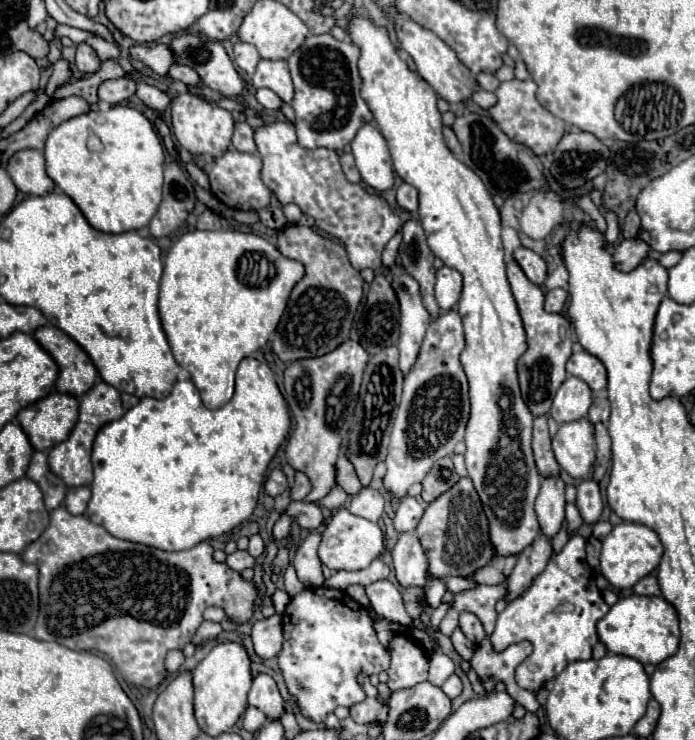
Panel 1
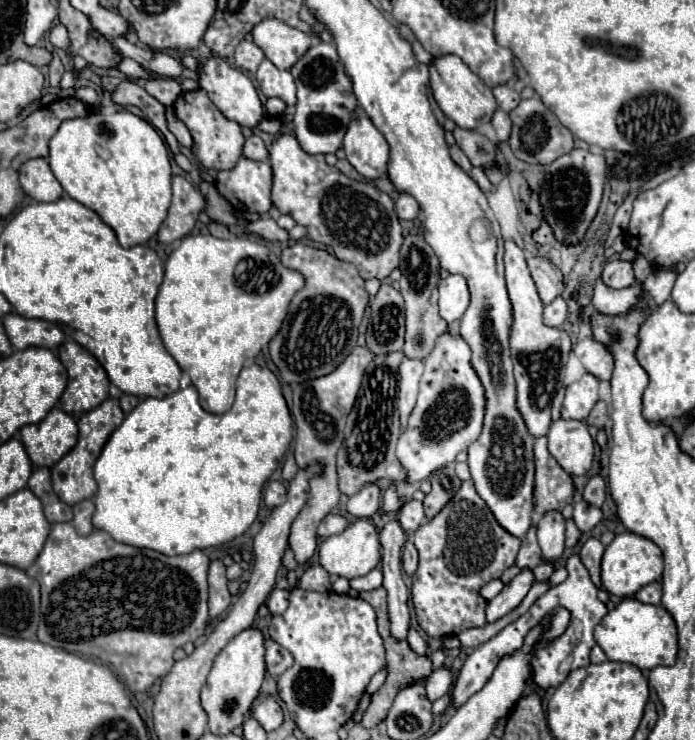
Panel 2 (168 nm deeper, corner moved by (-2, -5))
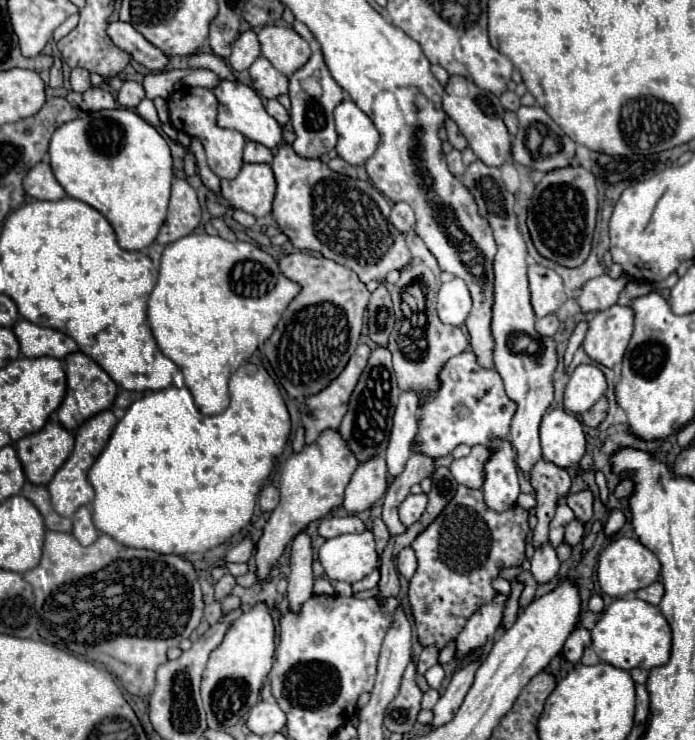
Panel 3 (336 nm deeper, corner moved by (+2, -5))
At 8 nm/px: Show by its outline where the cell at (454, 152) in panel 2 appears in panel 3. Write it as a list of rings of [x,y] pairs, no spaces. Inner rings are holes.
[[[452,150],[450,154],[446,154],[446,160],[448,160],[448,168],[450,172],[460,178],[464,172],[466,172],[466,166],[462,164],[462,158],[460,158],[460,152],[458,150]]]

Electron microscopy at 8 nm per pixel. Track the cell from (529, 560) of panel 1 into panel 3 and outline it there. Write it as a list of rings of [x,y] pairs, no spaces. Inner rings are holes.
[[[498,594],[494,600],[484,604],[478,612],[474,612],[468,618],[464,630],[456,638],[456,644],[458,644],[456,646],[456,656],[458,658],[466,656],[468,652],[472,652],[480,646],[484,646],[494,636],[494,632],[502,624],[506,600],[508,600],[508,596]]]

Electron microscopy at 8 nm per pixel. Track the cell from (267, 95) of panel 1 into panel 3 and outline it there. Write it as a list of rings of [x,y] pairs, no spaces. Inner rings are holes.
[[[268,100],[268,102],[266,102],[266,112],[268,112],[272,118],[276,118],[282,126],[290,120],[290,116],[288,116],[286,108],[284,108],[278,100]]]

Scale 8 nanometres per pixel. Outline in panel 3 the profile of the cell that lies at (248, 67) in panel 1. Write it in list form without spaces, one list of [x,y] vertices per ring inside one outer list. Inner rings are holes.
[[[254,30],[242,32],[238,40],[232,44],[232,54],[228,58],[232,70],[248,70],[252,62],[260,56],[260,42]]]

